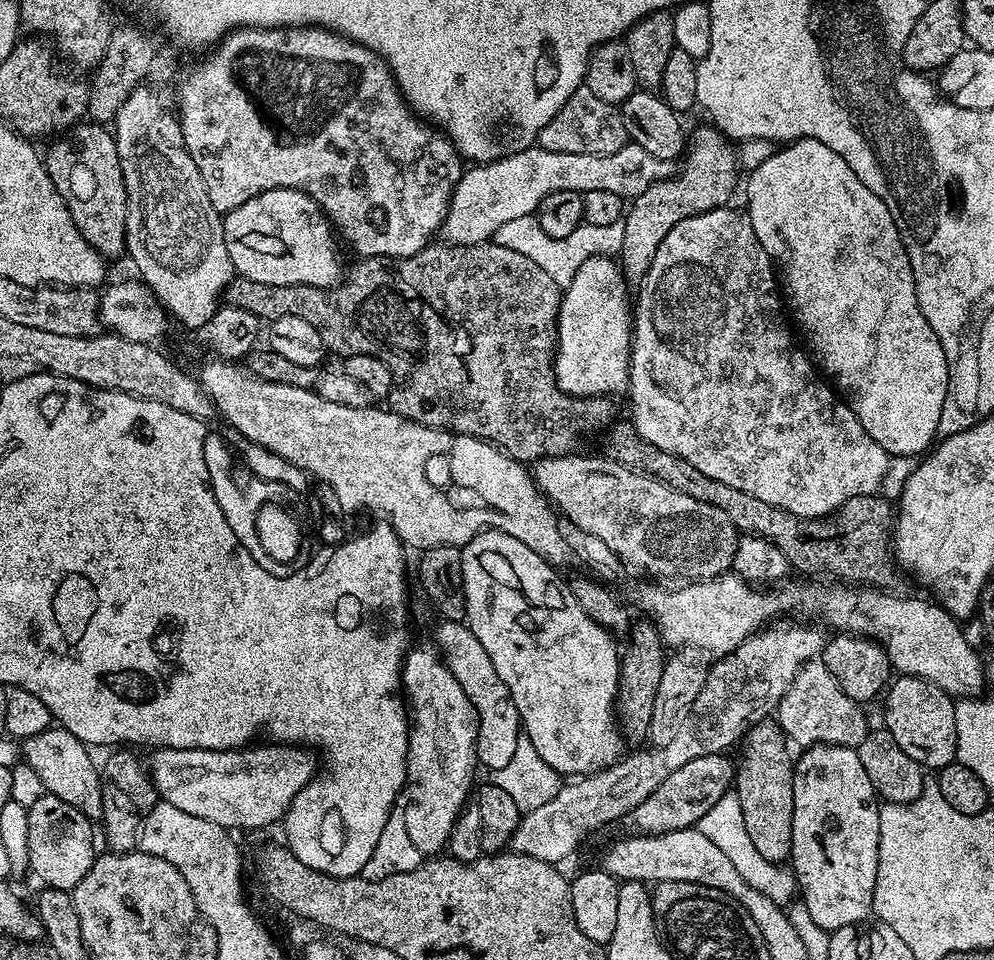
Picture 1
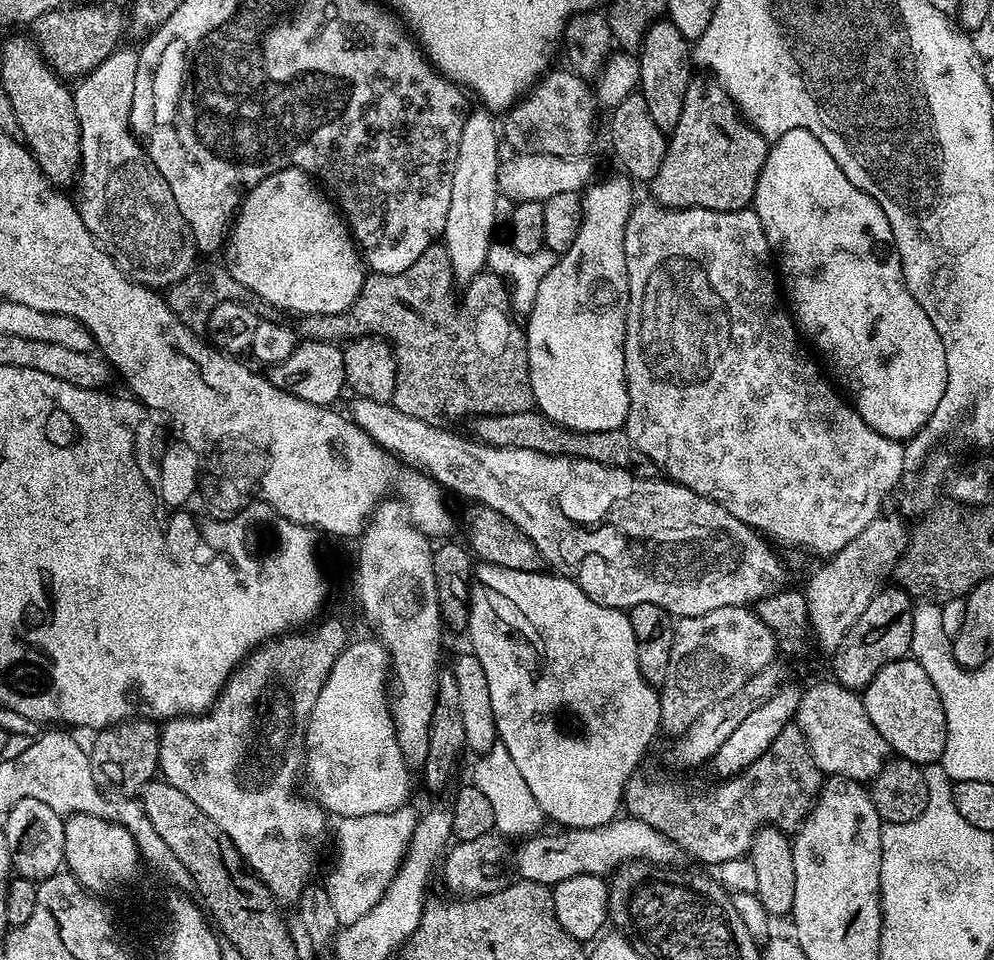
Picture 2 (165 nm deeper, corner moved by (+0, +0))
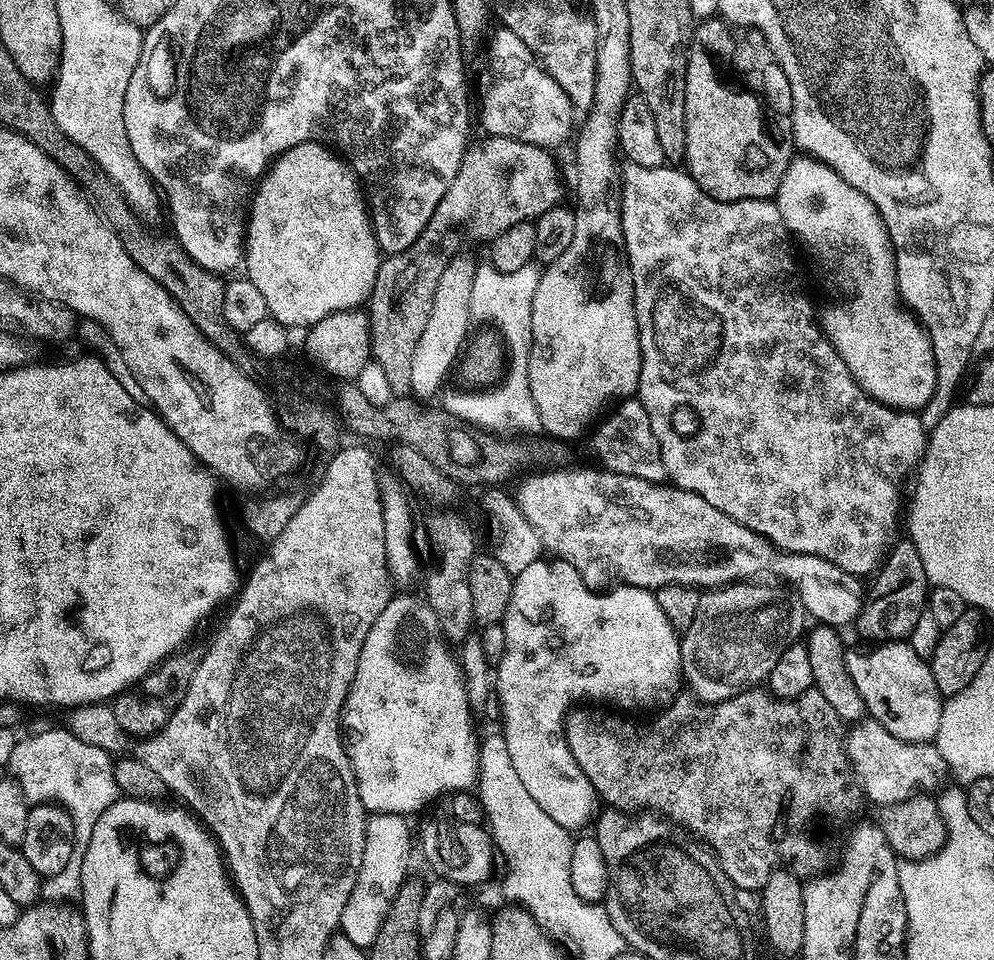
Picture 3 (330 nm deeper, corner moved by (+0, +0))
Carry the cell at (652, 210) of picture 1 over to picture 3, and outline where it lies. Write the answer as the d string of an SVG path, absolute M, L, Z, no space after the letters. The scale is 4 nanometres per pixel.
M689 48L686 66L686 140L682 164L699 188L710 194L710 198L722 202L772 200L793 155L788 148L784 148L784 144L772 144L772 140L768 140L768 132L764 132L764 124L760 124L760 108L756 108L756 100L752 100L752 96L740 96L740 92L728 92L728 88L716 80L716 72L712 72L708 56Z

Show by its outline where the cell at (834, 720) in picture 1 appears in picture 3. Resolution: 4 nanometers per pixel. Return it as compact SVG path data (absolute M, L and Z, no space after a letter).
M871 718L853 723L847 729L846 751L848 763L852 766L863 795L867 799L869 796L876 806L902 802L921 790L932 790L928 788L934 787L948 772L946 762L935 743L919 744L894 738L890 730Z

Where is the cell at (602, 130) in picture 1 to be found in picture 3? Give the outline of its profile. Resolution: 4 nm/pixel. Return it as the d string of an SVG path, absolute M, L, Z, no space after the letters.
M503 26L497 27L497 29L496 33L494 33L495 31L491 33L490 40L492 38L492 45L488 48L488 64L492 67L492 81L489 82L488 89L484 92L484 101L480 104L480 118L484 122L485 133L487 133L488 136L514 138L518 142L526 142L527 144L533 144L539 148L556 150L556 147L558 147L568 135L569 139L574 132L574 124L572 128L572 115L574 115L574 109L570 102L570 98L566 94L566 90L562 90L562 86L554 80L548 71L540 67L536 57L532 55L532 51L526 46L526 42L522 42L522 38L518 38L518 34L514 34L514 30L510 30Z

